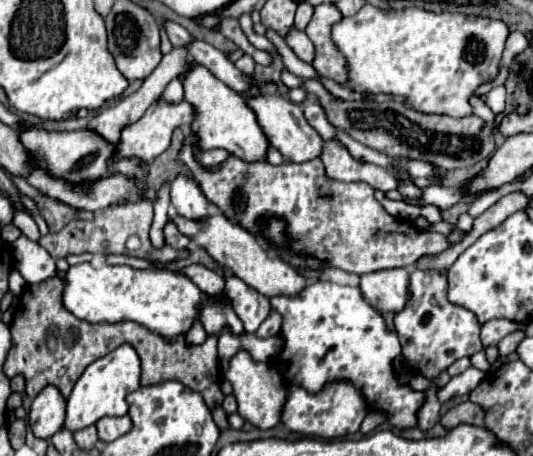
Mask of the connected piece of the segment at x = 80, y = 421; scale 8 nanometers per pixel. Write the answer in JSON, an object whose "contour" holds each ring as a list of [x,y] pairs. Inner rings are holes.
{"contour":[[[121,344],[107,356],[95,360],[77,380],[69,400],[67,400],[67,416],[65,416],[65,428],[77,430],[85,428],[89,424],[95,424],[103,416],[125,416],[129,406],[125,402],[127,394],[139,388],[139,376],[141,376],[141,362],[131,344]]]}

